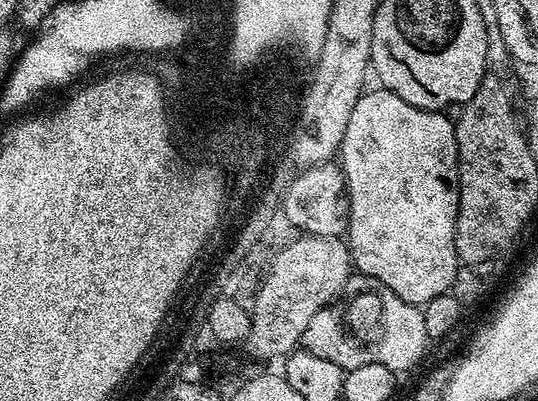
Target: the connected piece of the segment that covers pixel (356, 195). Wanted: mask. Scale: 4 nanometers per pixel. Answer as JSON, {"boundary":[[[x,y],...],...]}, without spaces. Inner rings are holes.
{"boundary":[[[375,87],[372,93],[364,92],[357,99],[349,115],[349,123],[345,123],[343,144],[340,145],[337,154],[343,171],[345,196],[351,205],[351,220],[347,223],[345,237],[349,242],[354,268],[364,277],[372,277],[385,283],[385,287],[389,287],[389,291],[405,299],[405,303],[420,307],[425,307],[433,299],[448,292],[454,283],[455,273],[461,266],[459,256],[455,254],[455,220],[459,210],[459,152],[455,138],[455,122],[450,116],[447,118],[447,115],[443,111],[413,107],[413,103],[405,103],[405,99],[401,99],[396,93],[391,93],[382,87]]]}

